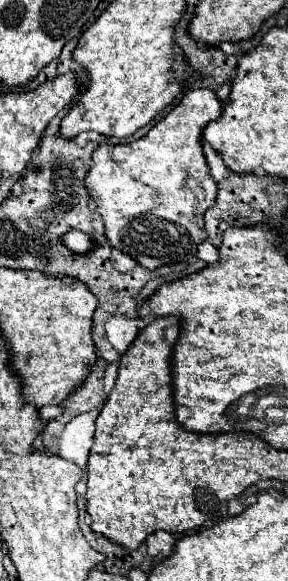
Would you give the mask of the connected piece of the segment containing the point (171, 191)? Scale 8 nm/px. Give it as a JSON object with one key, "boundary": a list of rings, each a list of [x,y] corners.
{"boundary":[[[193,89],[189,93],[183,95],[183,99],[179,101],[179,105],[173,107],[171,113],[167,113],[157,125],[151,127],[151,131],[141,137],[139,141],[133,141],[133,143],[127,143],[127,145],[99,145],[93,153],[93,167],[89,169],[87,177],[85,177],[85,185],[89,191],[93,191],[93,199],[97,201],[97,211],[101,213],[103,217],[103,223],[105,223],[105,237],[109,239],[109,243],[131,255],[139,265],[147,267],[147,269],[155,269],[159,265],[169,265],[169,263],[191,263],[197,259],[197,247],[199,243],[203,243],[207,239],[207,231],[205,231],[205,221],[203,221],[203,215],[209,207],[215,205],[215,197],[217,197],[217,183],[215,179],[211,177],[209,173],[209,167],[207,167],[207,161],[205,161],[205,155],[203,155],[203,145],[199,143],[201,141],[201,131],[211,123],[211,121],[217,121],[221,119],[223,115],[223,103],[219,101],[219,97],[215,95],[213,89]]]}

